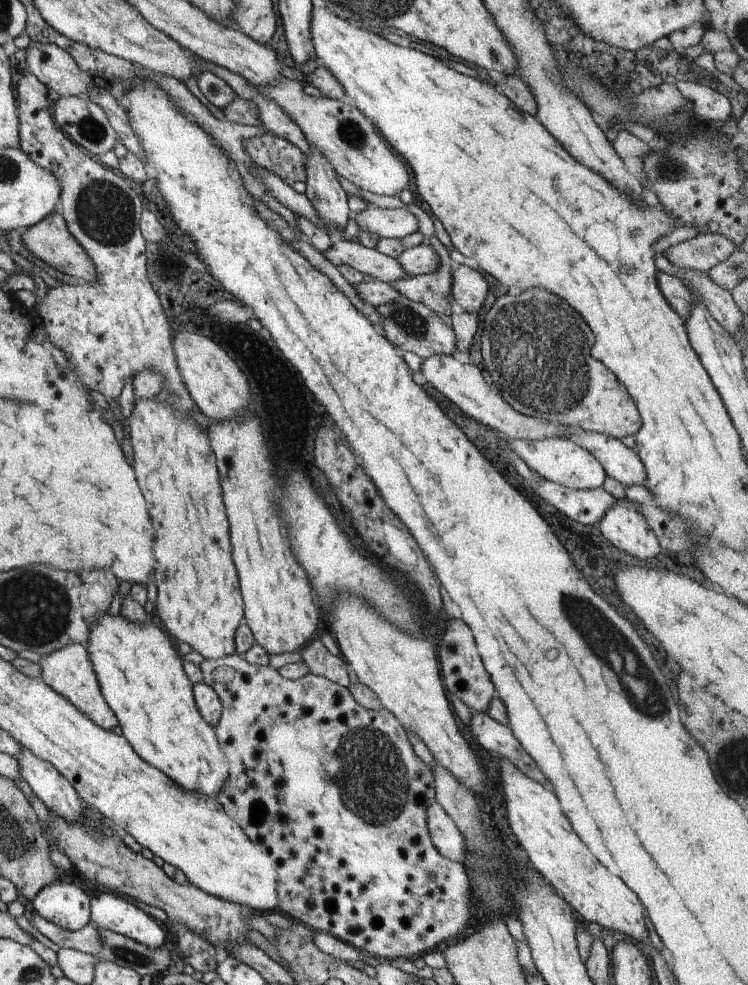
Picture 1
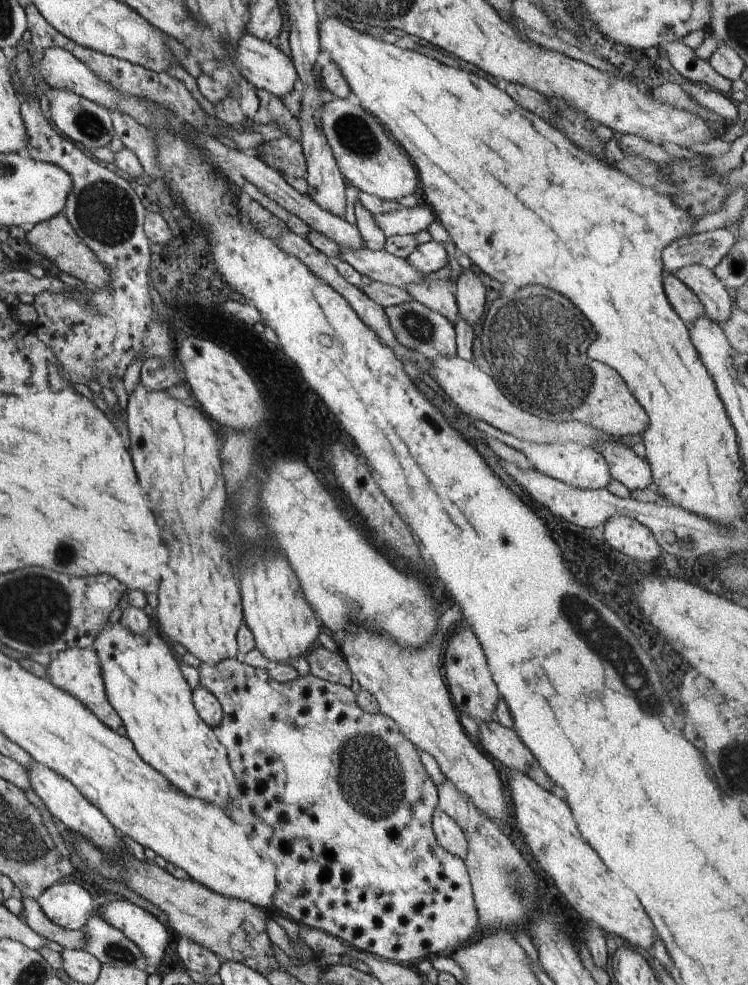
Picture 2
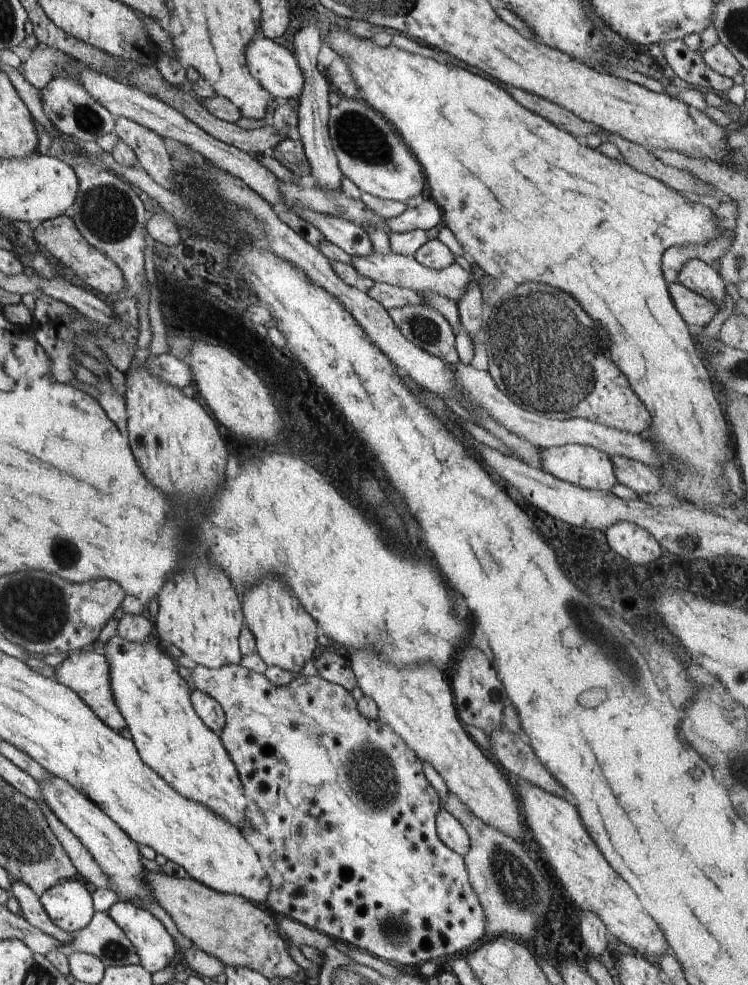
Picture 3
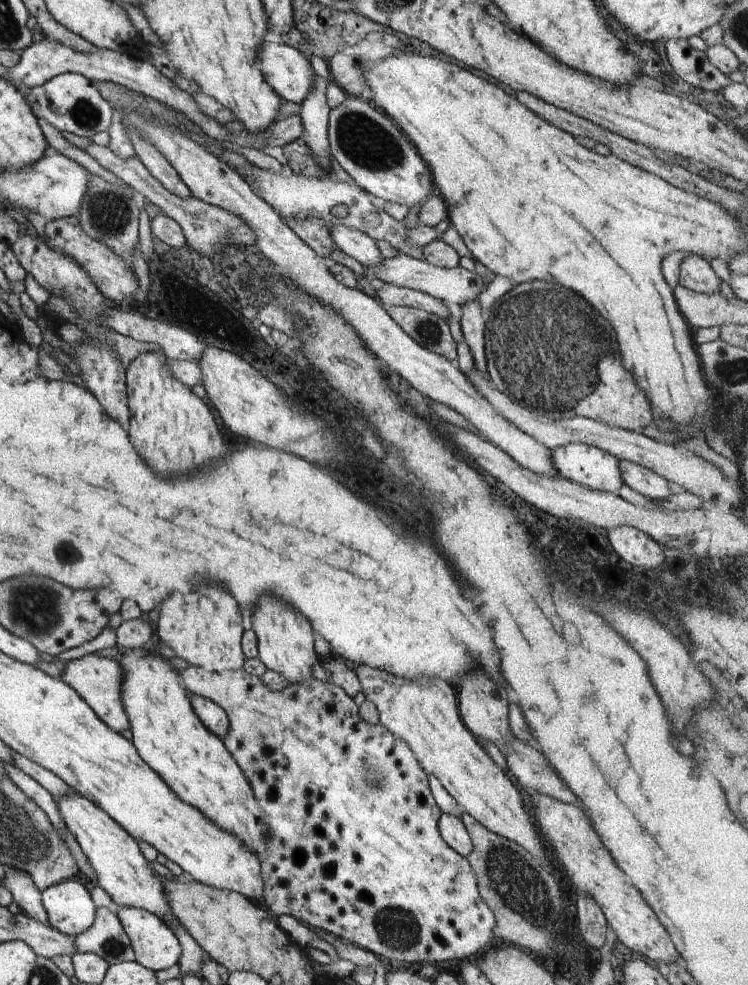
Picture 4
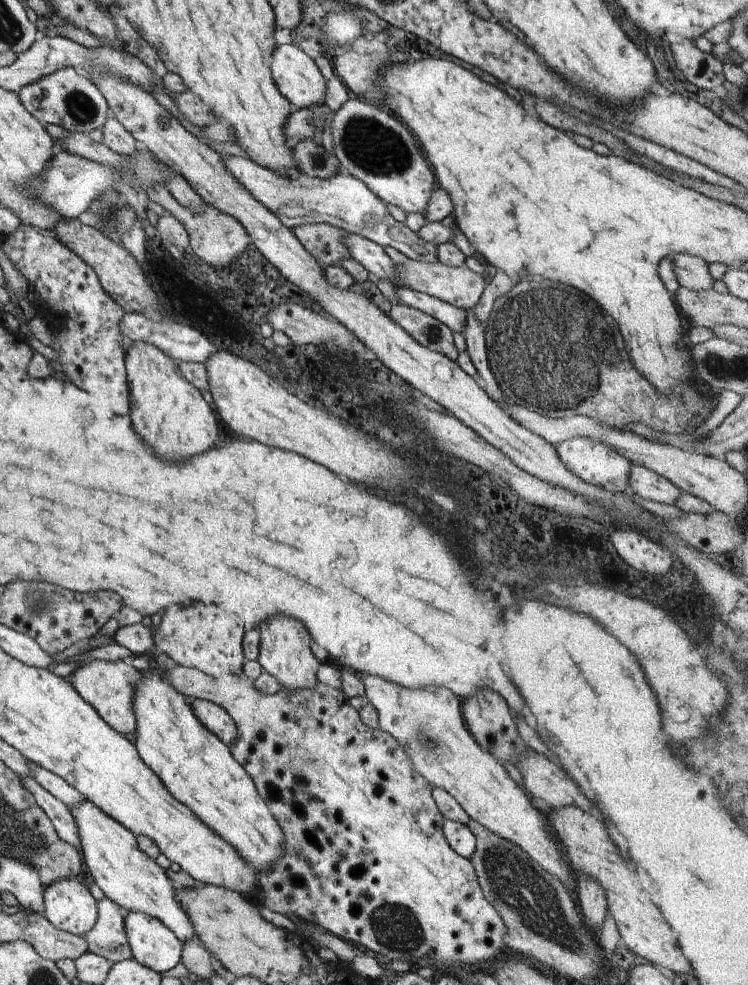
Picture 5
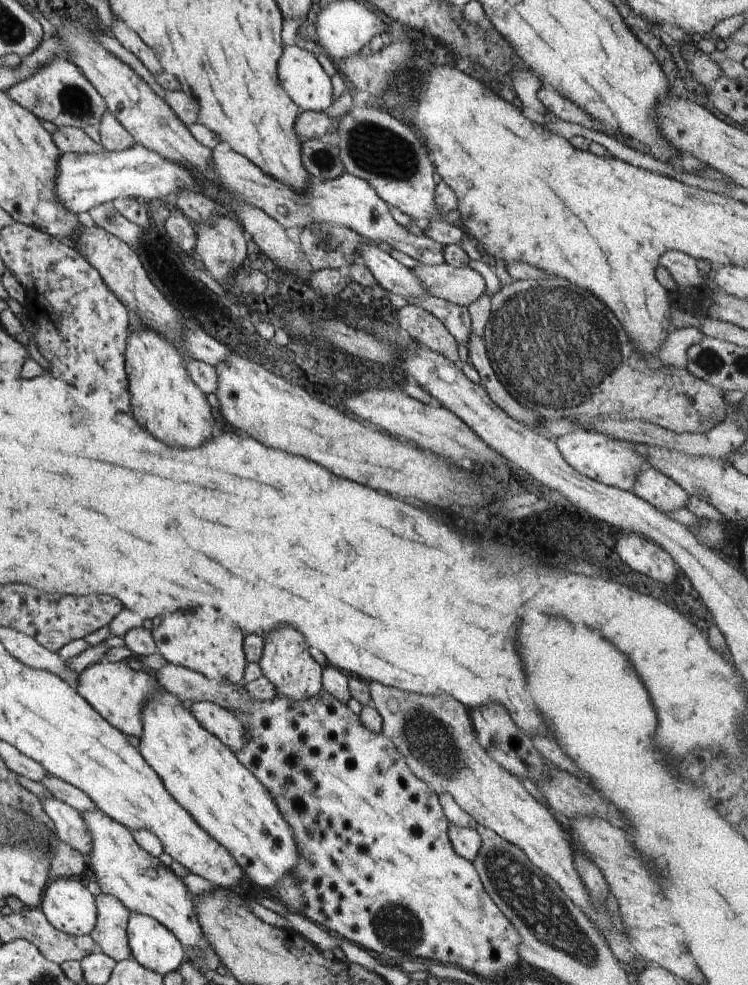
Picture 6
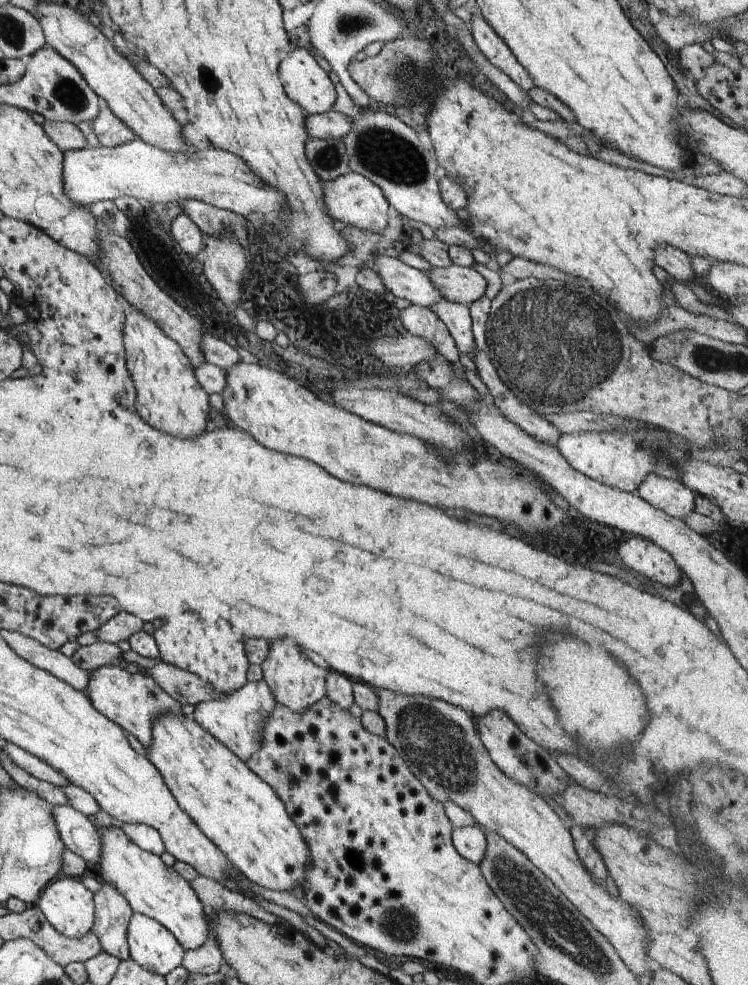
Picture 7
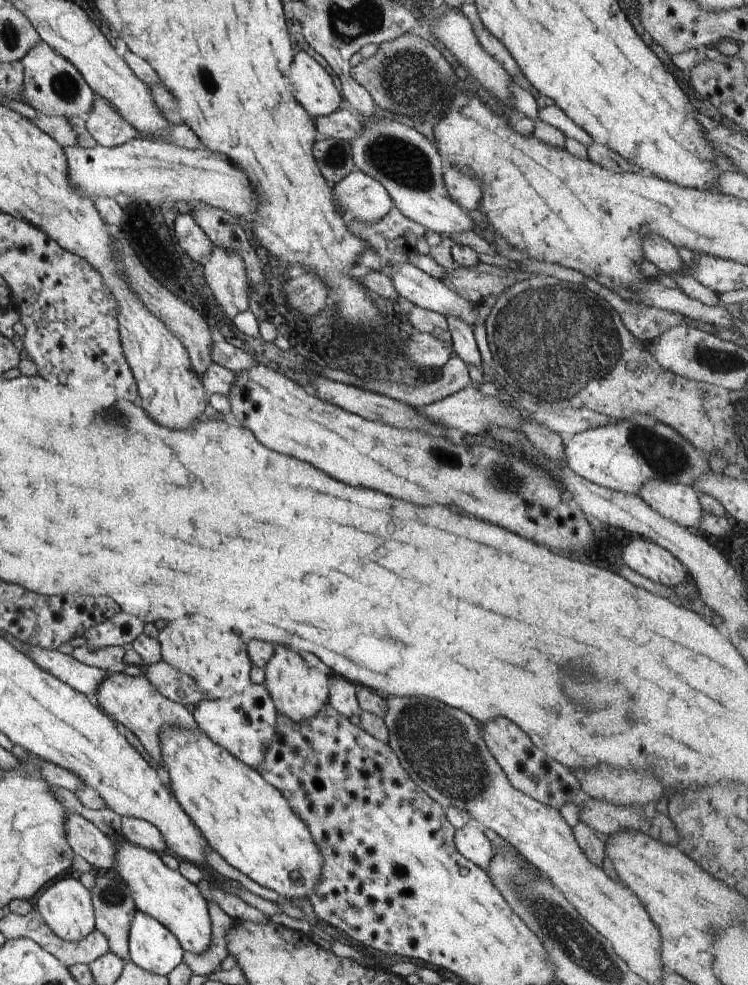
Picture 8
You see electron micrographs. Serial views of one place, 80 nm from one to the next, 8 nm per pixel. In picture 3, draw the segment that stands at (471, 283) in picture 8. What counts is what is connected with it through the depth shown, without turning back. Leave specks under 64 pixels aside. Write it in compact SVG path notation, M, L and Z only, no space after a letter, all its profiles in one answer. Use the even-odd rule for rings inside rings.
M372 251L371 255L351 257L351 265L360 276L367 276L375 283L388 283L420 293L424 290L434 291L454 301L464 294L472 276L462 269L458 263L452 263L448 268L434 270L422 266L413 255L399 255L390 251L386 254Z

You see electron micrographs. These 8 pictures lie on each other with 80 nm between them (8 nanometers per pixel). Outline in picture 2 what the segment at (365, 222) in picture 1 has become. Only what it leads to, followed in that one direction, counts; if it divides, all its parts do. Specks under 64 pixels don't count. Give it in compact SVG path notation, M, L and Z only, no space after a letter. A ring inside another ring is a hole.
M399 206L398 209L373 215L376 226L383 230L387 237L394 235L416 235L422 230L428 230L431 222L438 221L434 210L426 206L416 207Z

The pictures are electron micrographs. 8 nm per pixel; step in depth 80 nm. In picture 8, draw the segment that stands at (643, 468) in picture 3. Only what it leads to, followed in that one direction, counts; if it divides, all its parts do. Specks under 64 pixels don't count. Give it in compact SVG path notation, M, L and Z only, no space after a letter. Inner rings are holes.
M648 480L642 485L639 495L662 516L696 532L699 530L699 522L704 512L699 493L692 485Z

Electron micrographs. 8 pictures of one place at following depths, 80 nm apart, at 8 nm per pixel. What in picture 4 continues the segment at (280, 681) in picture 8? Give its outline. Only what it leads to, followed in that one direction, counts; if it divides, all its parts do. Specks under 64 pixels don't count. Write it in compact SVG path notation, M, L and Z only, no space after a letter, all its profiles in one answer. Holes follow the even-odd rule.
M262 596L262 602L254 608L251 626L257 636L260 660L267 670L278 672L289 684L298 684L313 677L312 669L316 663L321 662L321 657L314 649L317 636L306 616L302 616L282 600L276 600L274 596Z

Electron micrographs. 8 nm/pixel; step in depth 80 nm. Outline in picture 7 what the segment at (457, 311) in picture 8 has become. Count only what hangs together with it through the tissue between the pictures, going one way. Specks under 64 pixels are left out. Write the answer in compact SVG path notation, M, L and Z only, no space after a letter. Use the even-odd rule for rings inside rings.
M377 255L371 268L395 297L406 298L413 305L431 308L444 299L425 273L408 266L397 257Z

